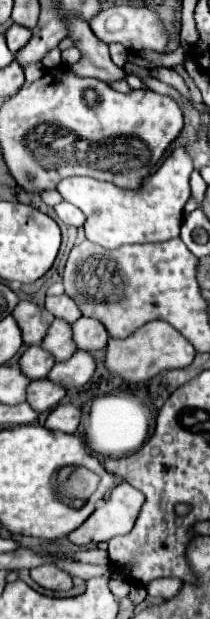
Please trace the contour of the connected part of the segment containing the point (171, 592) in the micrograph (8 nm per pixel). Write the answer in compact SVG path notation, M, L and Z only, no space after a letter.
M154 579L152 583L148 583L146 591L148 597L158 599L158 601L168 601L170 597L176 597L176 593L182 589L182 585L178 583L178 579Z

